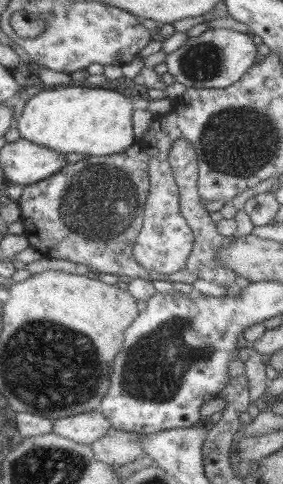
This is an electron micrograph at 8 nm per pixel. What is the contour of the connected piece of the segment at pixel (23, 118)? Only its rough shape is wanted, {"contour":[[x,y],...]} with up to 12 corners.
{"contour":[[72,83],[27,99],[20,139],[107,156],[138,143],[119,91]]}

